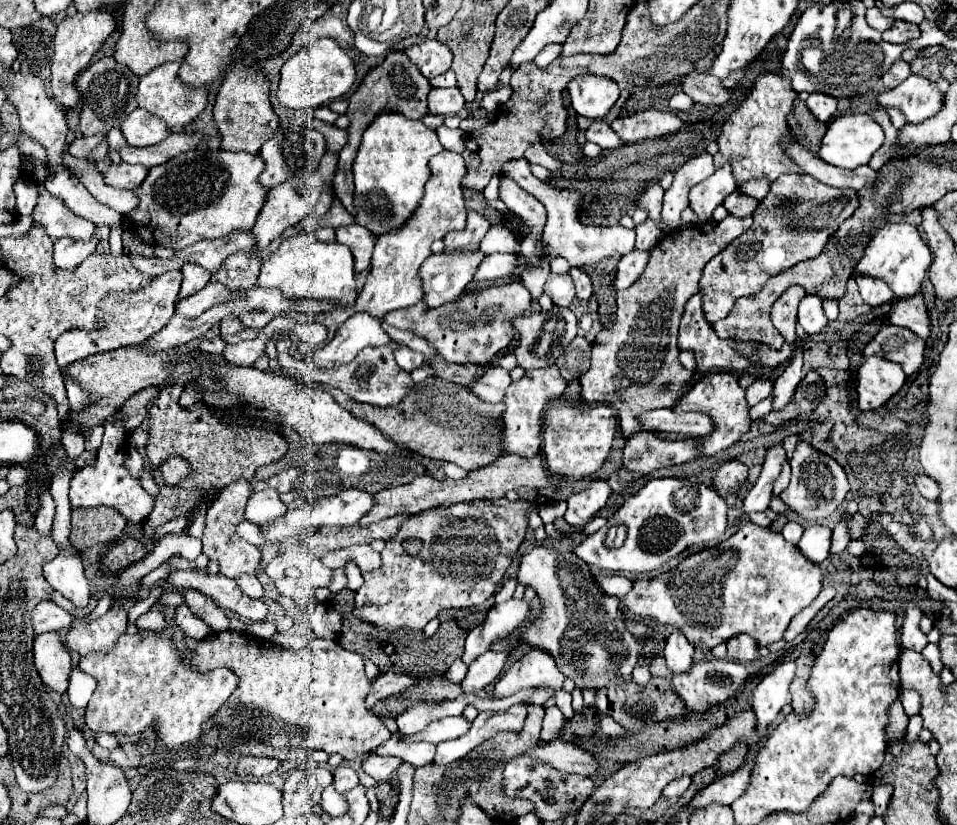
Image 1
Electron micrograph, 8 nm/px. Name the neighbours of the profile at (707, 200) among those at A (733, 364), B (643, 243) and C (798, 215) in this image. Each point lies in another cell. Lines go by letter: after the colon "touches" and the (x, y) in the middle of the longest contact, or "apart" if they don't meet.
A: apart
B: apart
C: apart

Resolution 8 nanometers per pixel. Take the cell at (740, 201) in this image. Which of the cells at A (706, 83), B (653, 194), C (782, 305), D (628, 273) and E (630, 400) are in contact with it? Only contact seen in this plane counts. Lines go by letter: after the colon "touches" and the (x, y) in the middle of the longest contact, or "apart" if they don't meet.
A: apart
B: apart
C: apart
D: apart
E: touches (740, 217)

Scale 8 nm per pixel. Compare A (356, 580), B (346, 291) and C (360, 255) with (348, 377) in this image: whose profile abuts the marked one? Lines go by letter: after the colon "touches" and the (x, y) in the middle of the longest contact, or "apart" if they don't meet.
A: apart
B: apart
C: apart

